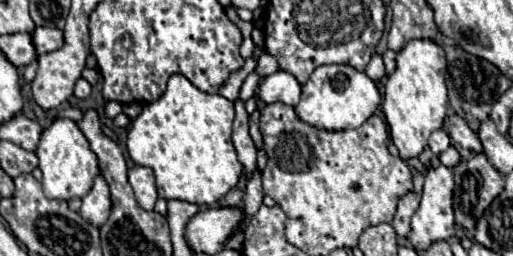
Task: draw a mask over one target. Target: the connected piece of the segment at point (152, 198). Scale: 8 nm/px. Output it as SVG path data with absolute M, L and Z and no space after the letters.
M133 167L129 171L129 183L135 191L135 197L137 197L137 203L151 211L155 201L157 201L157 187L155 187L155 177L153 177L153 171L149 167Z

